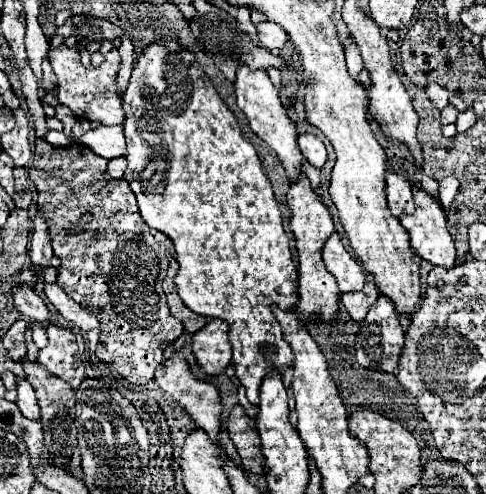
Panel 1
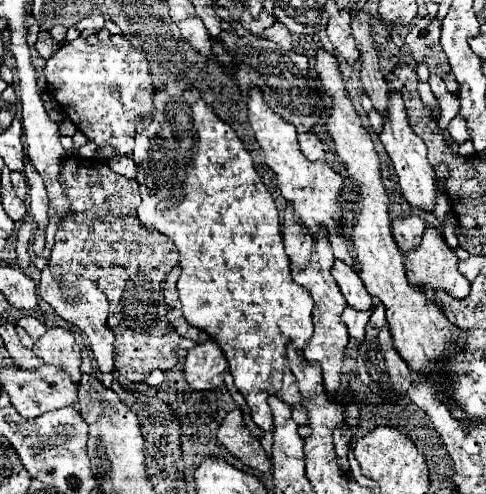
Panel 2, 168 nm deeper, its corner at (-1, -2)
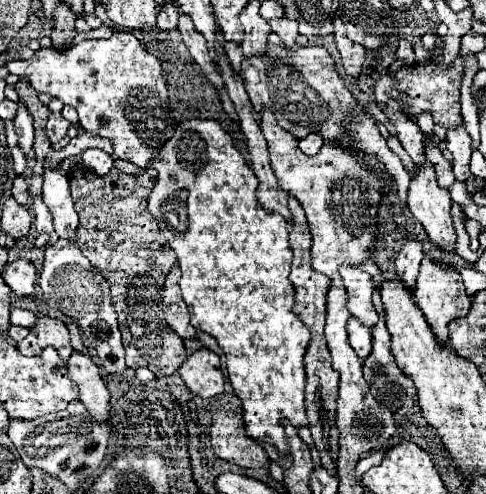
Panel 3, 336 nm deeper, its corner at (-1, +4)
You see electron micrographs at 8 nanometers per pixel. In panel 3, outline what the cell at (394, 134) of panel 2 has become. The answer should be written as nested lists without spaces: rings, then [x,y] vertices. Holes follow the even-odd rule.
[[[428,160],[422,166],[416,166],[406,202],[430,240],[444,250],[454,250],[456,232],[450,218],[450,192],[438,186],[434,166]]]

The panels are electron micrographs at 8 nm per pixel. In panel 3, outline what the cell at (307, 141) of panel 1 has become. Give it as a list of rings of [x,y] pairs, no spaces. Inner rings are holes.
[[[308,134],[306,138],[300,140],[300,150],[306,152],[308,156],[314,156],[322,148],[322,144],[324,144],[324,140],[320,134]]]

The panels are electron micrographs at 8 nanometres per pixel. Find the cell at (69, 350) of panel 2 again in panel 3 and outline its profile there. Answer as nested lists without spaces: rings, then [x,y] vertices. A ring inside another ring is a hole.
[[[38,316],[38,324],[30,328],[30,334],[16,346],[26,356],[38,356],[44,352],[44,348],[54,346],[64,362],[68,362],[68,358],[74,352],[66,324],[62,320],[54,320],[48,316]]]

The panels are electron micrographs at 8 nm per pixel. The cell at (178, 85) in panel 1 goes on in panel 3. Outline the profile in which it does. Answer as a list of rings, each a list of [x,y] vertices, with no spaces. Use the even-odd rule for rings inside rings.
[[[188,118],[180,124],[176,124],[174,136],[170,140],[164,142],[162,148],[156,150],[154,154],[156,158],[150,160],[150,166],[158,172],[158,182],[148,198],[148,210],[152,212],[152,216],[158,220],[160,230],[164,232],[168,246],[176,252],[178,256],[178,264],[182,270],[182,278],[180,278],[180,290],[182,290],[182,298],[188,306],[190,314],[190,322],[192,326],[196,326],[198,330],[212,334],[218,340],[218,346],[222,348],[222,352],[226,354],[226,368],[228,368],[228,378],[230,384],[234,388],[234,394],[240,398],[242,402],[242,410],[244,410],[244,424],[246,424],[246,432],[248,436],[256,438],[256,440],[264,440],[272,446],[276,446],[282,454],[288,452],[286,446],[286,436],[284,436],[284,428],[280,426],[280,418],[288,418],[292,422],[292,426],[308,426],[306,420],[306,404],[304,404],[304,384],[306,384],[306,374],[304,374],[304,354],[306,348],[310,344],[310,330],[308,326],[302,322],[302,318],[298,314],[294,314],[294,286],[288,278],[290,272],[290,262],[292,262],[292,250],[288,246],[288,222],[276,214],[276,212],[268,212],[266,208],[258,206],[256,200],[256,186],[258,180],[254,178],[254,172],[250,170],[250,166],[246,164],[242,152],[234,146],[232,136],[220,126],[220,122],[216,120],[200,120],[200,118]]]

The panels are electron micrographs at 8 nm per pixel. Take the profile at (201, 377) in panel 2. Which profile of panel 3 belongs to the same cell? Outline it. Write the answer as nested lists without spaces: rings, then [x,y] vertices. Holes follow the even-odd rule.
[[[200,348],[192,352],[178,372],[184,384],[200,398],[212,398],[224,392],[224,376],[220,372],[220,358],[208,348]]]

